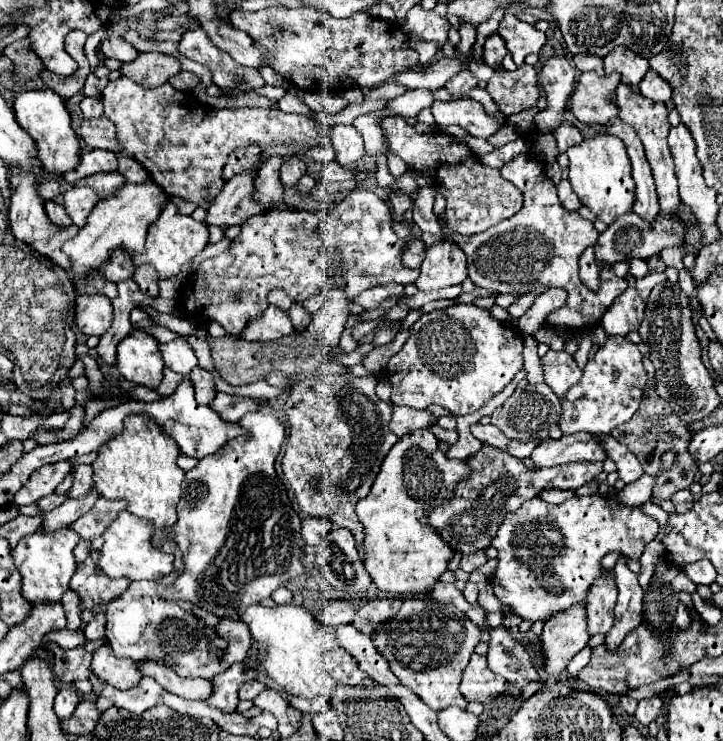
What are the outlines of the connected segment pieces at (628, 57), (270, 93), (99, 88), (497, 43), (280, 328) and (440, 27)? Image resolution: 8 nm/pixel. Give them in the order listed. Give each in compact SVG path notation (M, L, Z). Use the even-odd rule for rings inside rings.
M622 45L604 57L604 71L620 73L622 81L628 85L638 85L642 81L642 77L648 73L648 69L650 69L648 59L640 57L638 53L630 51L628 47L622 47Z
M268 84L262 88L256 89L255 92L277 102L285 95L285 90L282 87L276 87Z
M90 75L90 77L86 79L84 93L86 93L86 97L98 97L101 95L106 85L108 85L108 79L98 79L98 77Z
M492 33L484 43L484 63L492 65L492 67L496 63L500 63L504 57L504 51L506 51L504 47L506 47L506 43L502 43L502 37L498 33Z
M270 305L258 319L254 319L244 331L242 339L246 341L276 341L284 335L290 335L294 331L294 325L290 321L288 311Z
M420 5L412 7L402 23L402 29L406 33L416 35L422 41L434 41L438 45L444 45L448 41L450 27L452 25L446 17L440 17L436 11L426 11Z

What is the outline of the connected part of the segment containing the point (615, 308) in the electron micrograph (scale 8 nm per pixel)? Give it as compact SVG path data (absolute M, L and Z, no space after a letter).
M626 275L626 291L614 299L614 303L606 309L602 317L602 327L608 335L626 335L628 331L636 331L642 317L646 301L636 291L636 279L632 275Z

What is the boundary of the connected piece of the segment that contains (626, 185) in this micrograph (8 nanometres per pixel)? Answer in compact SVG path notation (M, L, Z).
M600 135L582 139L580 145L572 145L568 149L570 159L570 183L574 193L580 197L582 205L590 207L590 211L606 225L610 225L618 215L632 211L634 203L634 181L630 175L630 159L626 155L626 147L618 137Z

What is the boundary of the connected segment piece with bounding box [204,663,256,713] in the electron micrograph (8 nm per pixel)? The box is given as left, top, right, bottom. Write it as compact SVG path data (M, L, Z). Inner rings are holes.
M234 663L232 667L228 667L226 671L218 673L212 679L214 691L212 691L210 699L204 699L204 701L214 705L216 709L220 709L224 713L236 711L238 689L240 689L242 683L252 681L252 679L256 679L256 671L254 669L248 669L244 663Z

